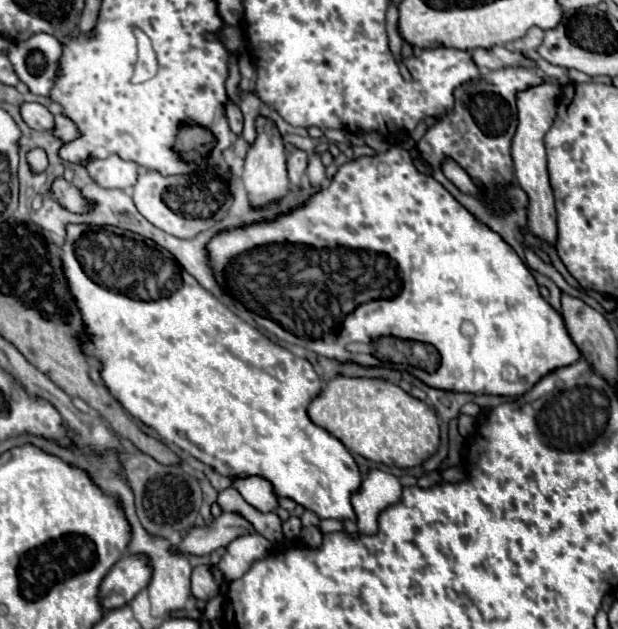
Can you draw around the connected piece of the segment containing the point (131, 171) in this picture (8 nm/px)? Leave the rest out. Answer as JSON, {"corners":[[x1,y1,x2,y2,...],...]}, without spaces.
{"corners":[[110,156,106,160,92,160,86,164,86,170,102,188,130,190,138,178,138,166,134,166,134,162,124,162,118,156]]}

